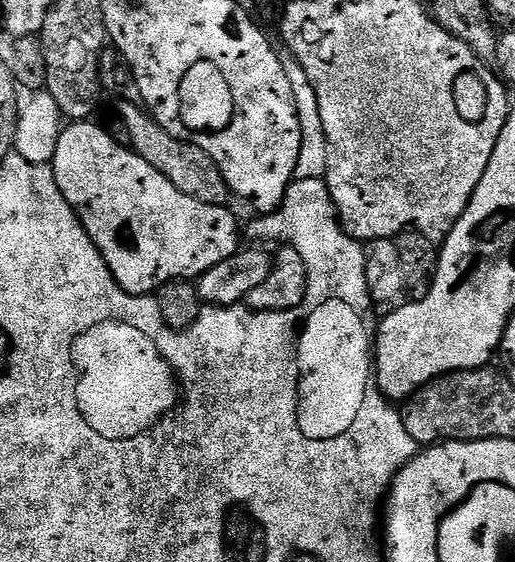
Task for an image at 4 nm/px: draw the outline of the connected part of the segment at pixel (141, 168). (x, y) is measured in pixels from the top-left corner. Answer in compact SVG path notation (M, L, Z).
M70 122L63 127L60 142L56 142L52 167L60 194L64 194L72 206L82 228L100 250L104 262L124 291L133 296L149 296L174 280L193 281L240 251L238 220L229 212L229 207L212 206L188 198L188 194L176 190L160 170L148 166L148 162L144 162L144 158L137 156L125 143L117 144L100 125L94 123Z

